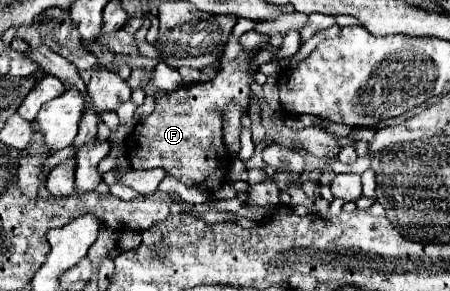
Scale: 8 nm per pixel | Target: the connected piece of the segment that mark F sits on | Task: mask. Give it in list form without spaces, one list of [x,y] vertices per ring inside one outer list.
[[[231,39],[221,57],[221,69],[215,79],[207,83],[197,83],[191,87],[181,87],[177,91],[157,91],[155,111],[139,121],[127,139],[127,157],[133,169],[149,170],[161,167],[167,175],[177,177],[185,185],[201,187],[213,191],[221,187],[225,171],[229,165],[229,153],[223,145],[223,119],[221,113],[227,103],[235,101],[241,109],[249,103],[249,85],[253,77],[249,75],[249,59],[237,39]]]

